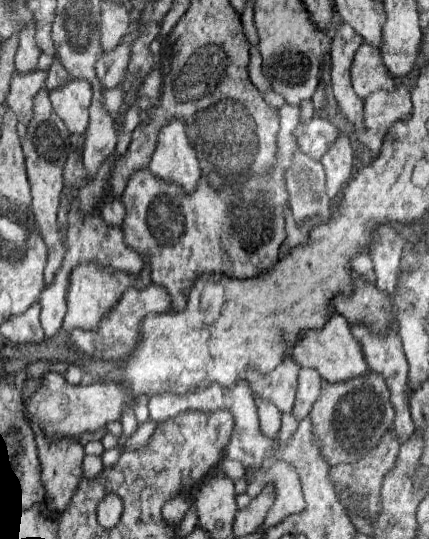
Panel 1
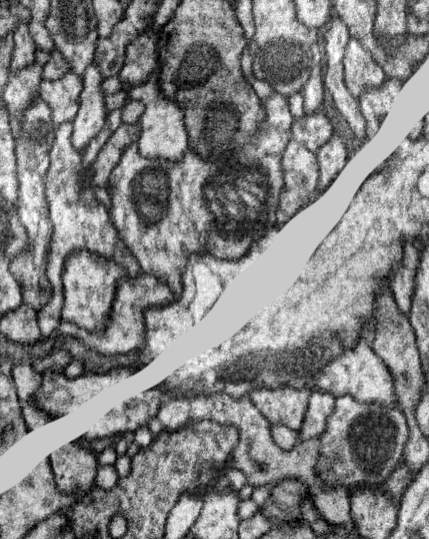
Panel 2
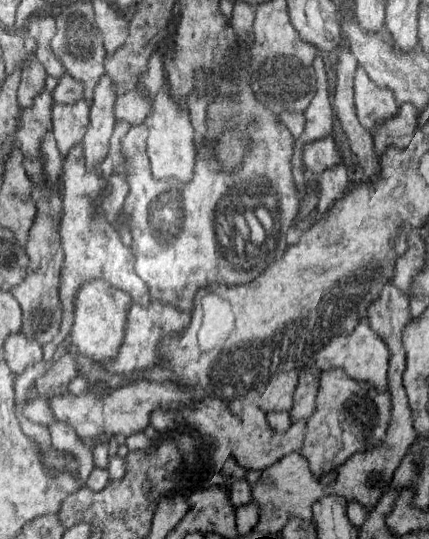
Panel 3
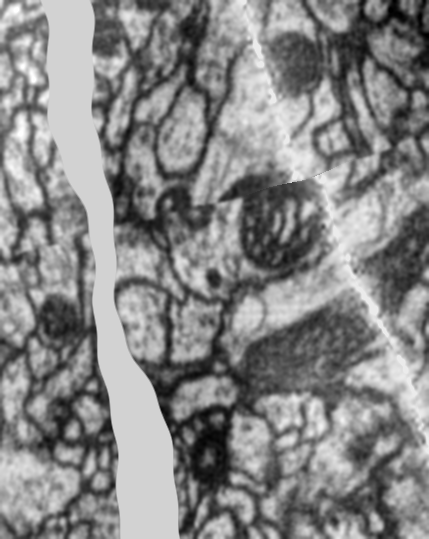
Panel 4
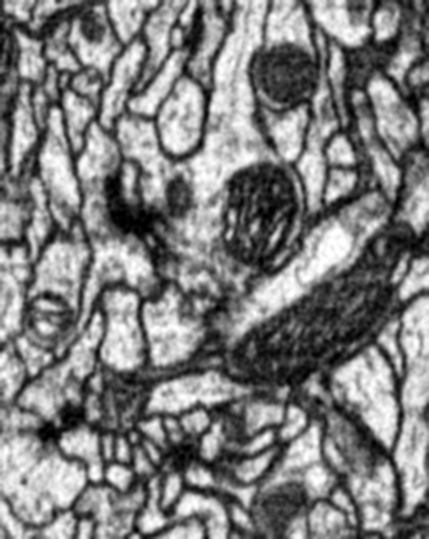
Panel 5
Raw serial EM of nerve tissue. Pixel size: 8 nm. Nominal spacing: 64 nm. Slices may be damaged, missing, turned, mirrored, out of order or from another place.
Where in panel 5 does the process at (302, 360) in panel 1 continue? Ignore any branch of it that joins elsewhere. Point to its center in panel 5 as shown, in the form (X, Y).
(365, 384)

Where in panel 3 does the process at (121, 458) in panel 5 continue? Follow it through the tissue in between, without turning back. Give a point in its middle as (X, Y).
(101, 454)

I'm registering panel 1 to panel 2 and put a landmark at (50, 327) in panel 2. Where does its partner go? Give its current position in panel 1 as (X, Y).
(56, 334)

